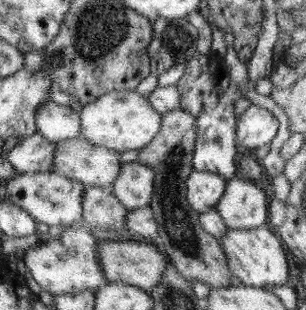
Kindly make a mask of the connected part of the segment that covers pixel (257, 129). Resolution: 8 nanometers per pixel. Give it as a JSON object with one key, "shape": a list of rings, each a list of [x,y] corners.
{"shape":[[[250,105],[237,120],[235,140],[239,149],[253,152],[270,144],[278,132],[278,119],[268,109]]]}

